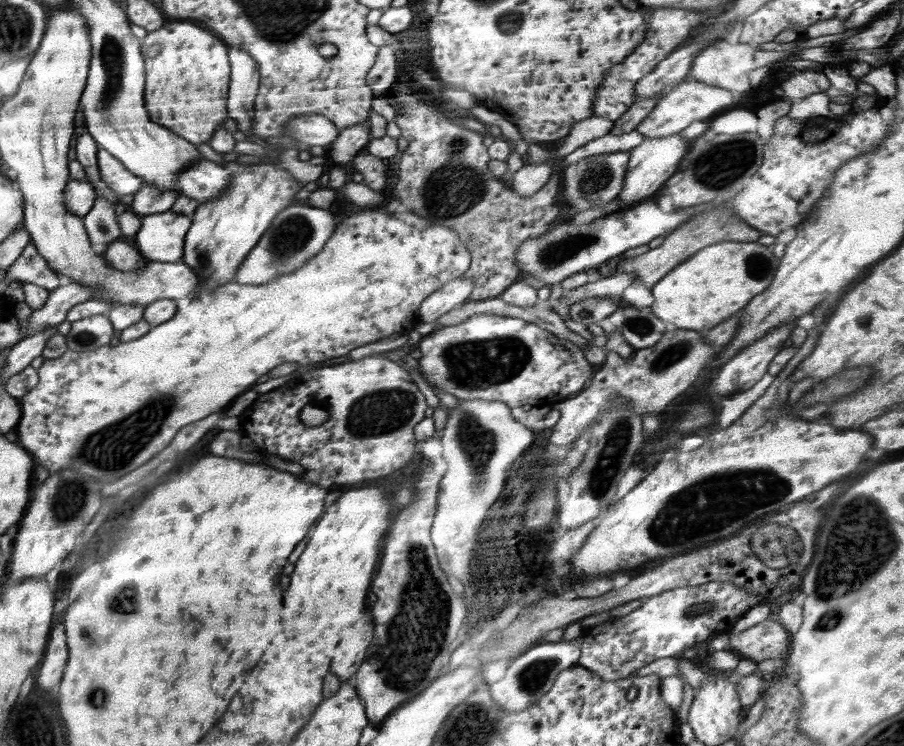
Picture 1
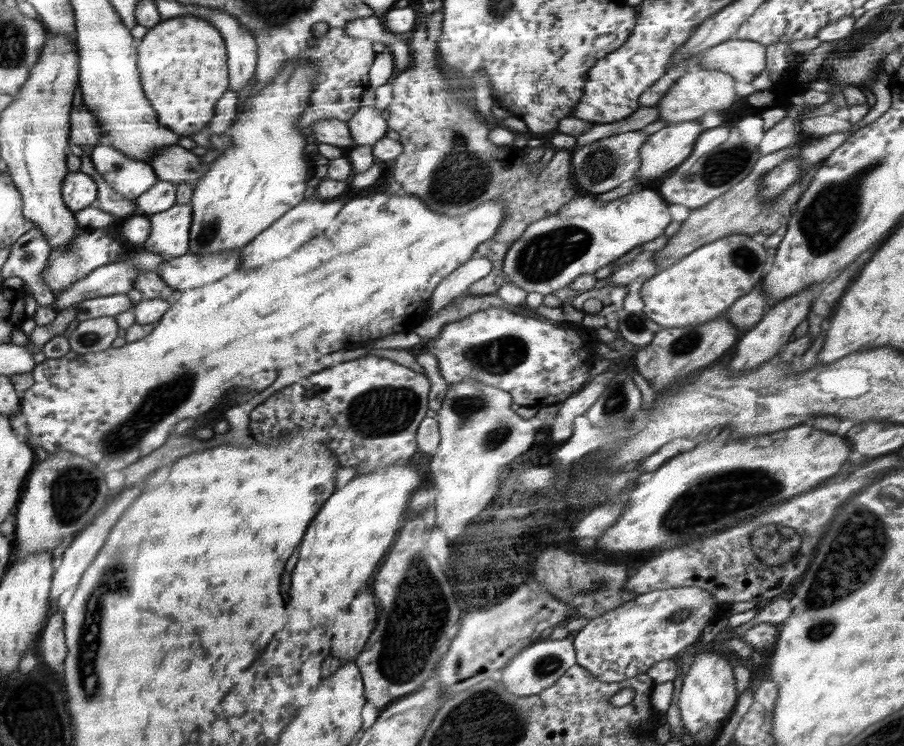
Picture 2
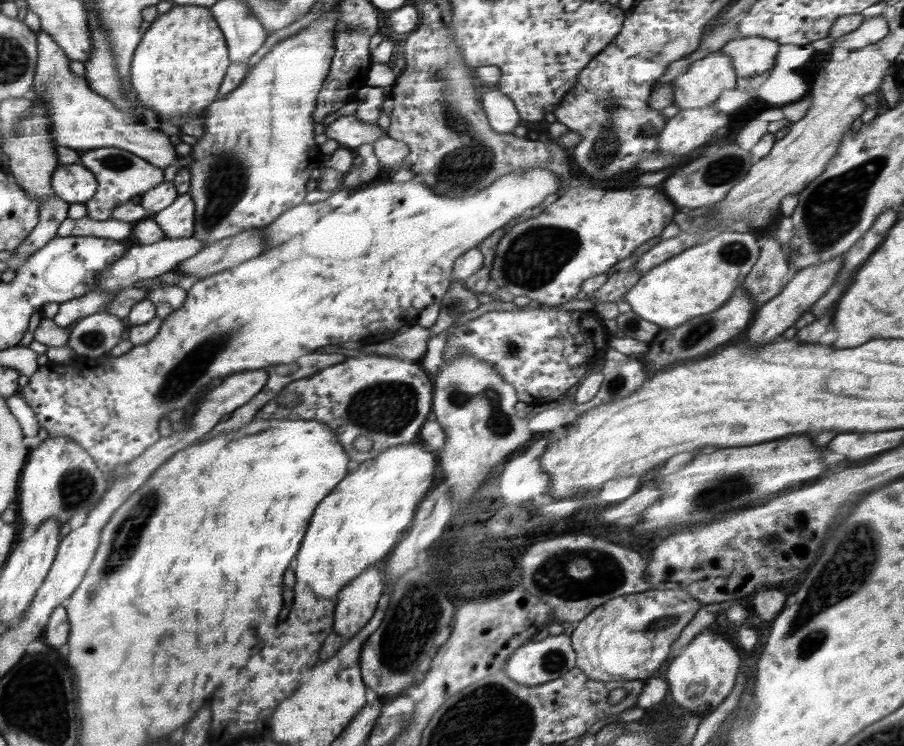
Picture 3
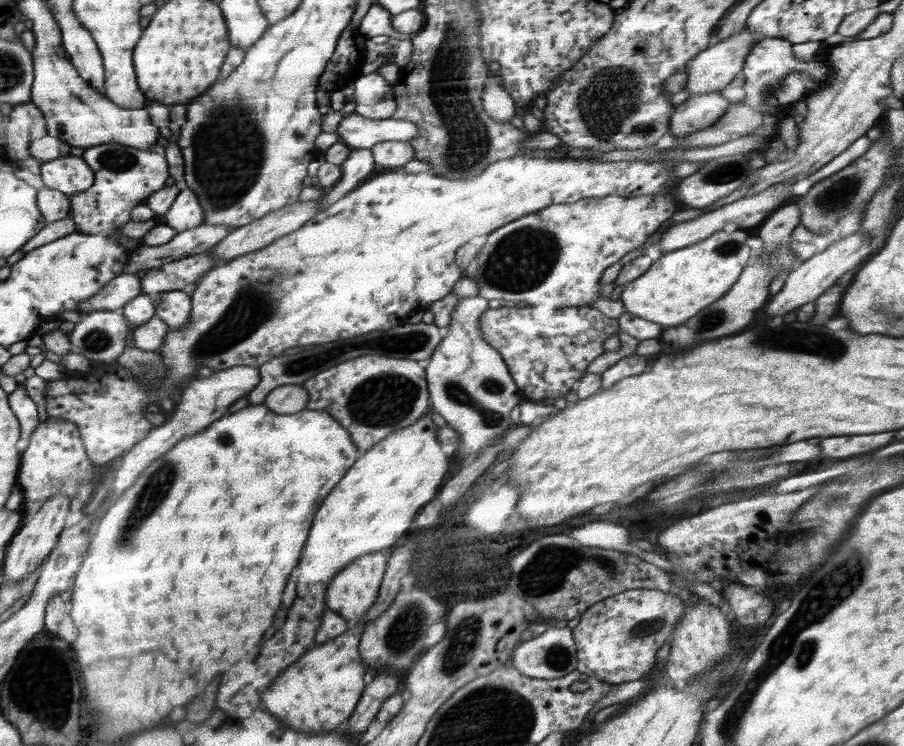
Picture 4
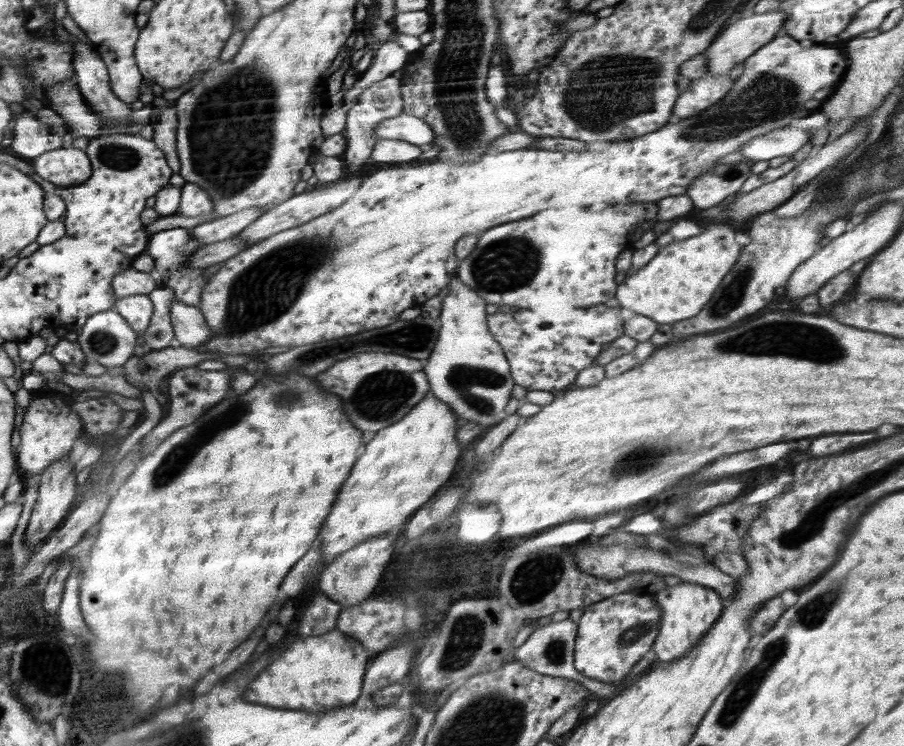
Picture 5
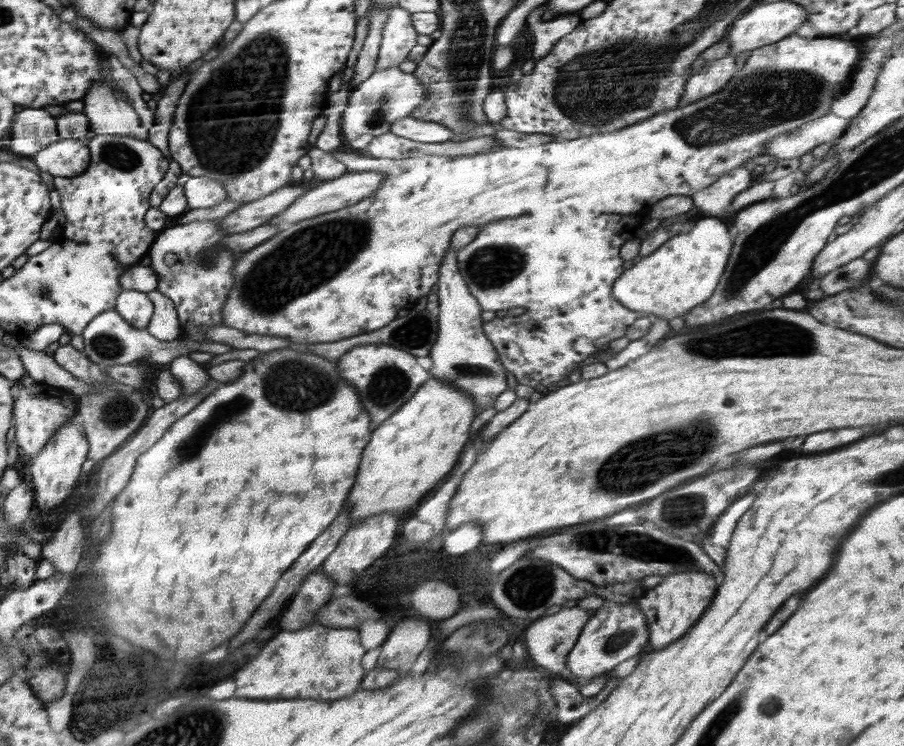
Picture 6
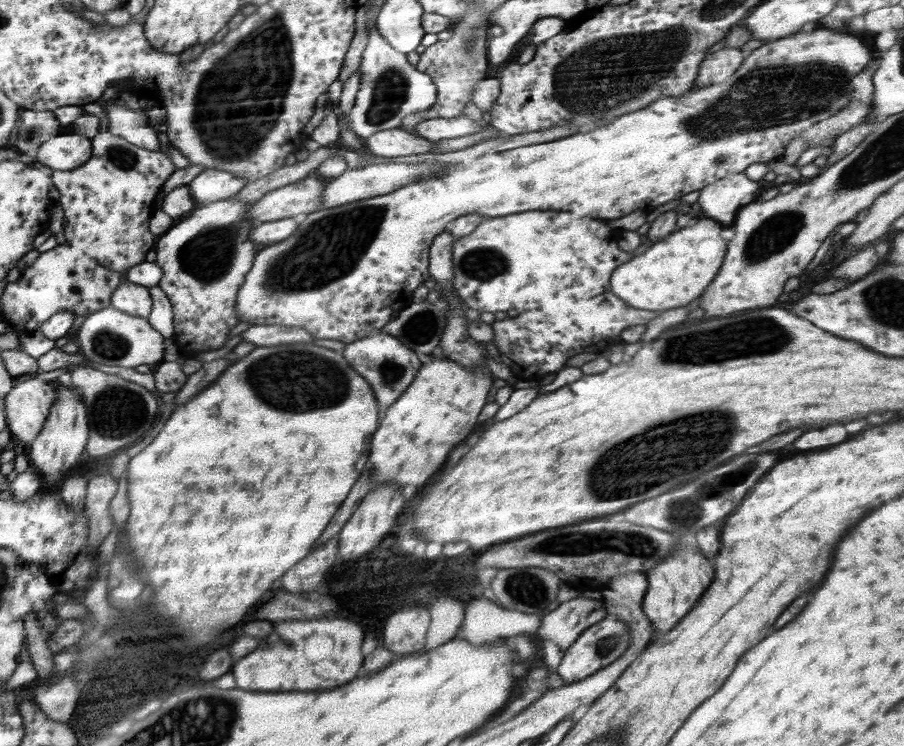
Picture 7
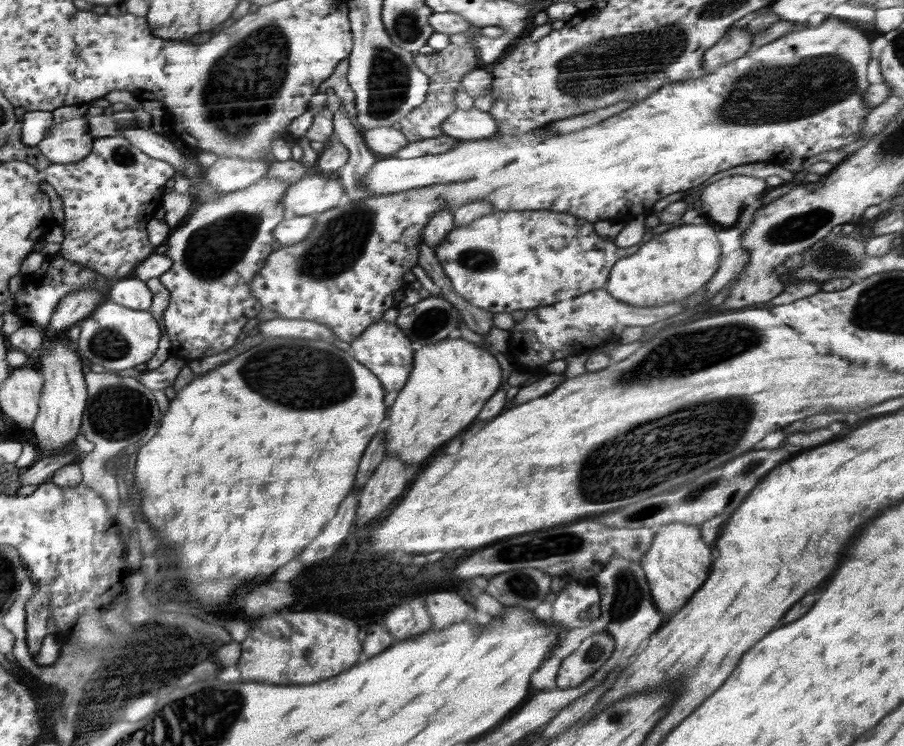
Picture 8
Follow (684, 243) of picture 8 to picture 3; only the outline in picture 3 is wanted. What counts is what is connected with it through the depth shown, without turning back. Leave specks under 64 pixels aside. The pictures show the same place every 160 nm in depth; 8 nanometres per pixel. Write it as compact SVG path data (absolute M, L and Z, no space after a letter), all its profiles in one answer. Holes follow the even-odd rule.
M722 230L710 238L712 240L687 248L682 254L652 268L646 276L640 276L622 300L630 304L638 316L662 328L676 328L694 316L720 308L749 275L759 259L761 247L759 235L750 230L745 233Z

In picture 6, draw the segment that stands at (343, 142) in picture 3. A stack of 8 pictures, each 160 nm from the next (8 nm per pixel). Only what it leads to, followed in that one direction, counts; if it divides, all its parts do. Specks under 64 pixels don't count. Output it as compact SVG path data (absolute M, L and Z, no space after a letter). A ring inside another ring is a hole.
M411 116L393 122L389 131L396 136L416 142L446 142L454 140L455 137L453 132L442 124L418 120Z

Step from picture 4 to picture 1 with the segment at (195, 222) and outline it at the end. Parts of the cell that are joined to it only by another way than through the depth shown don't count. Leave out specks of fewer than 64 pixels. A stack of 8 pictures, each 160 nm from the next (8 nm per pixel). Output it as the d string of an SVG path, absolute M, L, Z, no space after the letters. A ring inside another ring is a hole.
M166 211L141 219L135 246L150 262L177 262L184 259L185 236L193 224L190 216Z

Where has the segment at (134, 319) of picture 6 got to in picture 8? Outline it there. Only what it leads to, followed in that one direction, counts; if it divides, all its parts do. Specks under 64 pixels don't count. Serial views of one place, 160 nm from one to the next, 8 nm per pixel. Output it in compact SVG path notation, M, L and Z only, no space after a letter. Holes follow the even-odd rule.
M132 276L114 283L108 289L107 299L126 308L149 310L153 294L145 282Z

